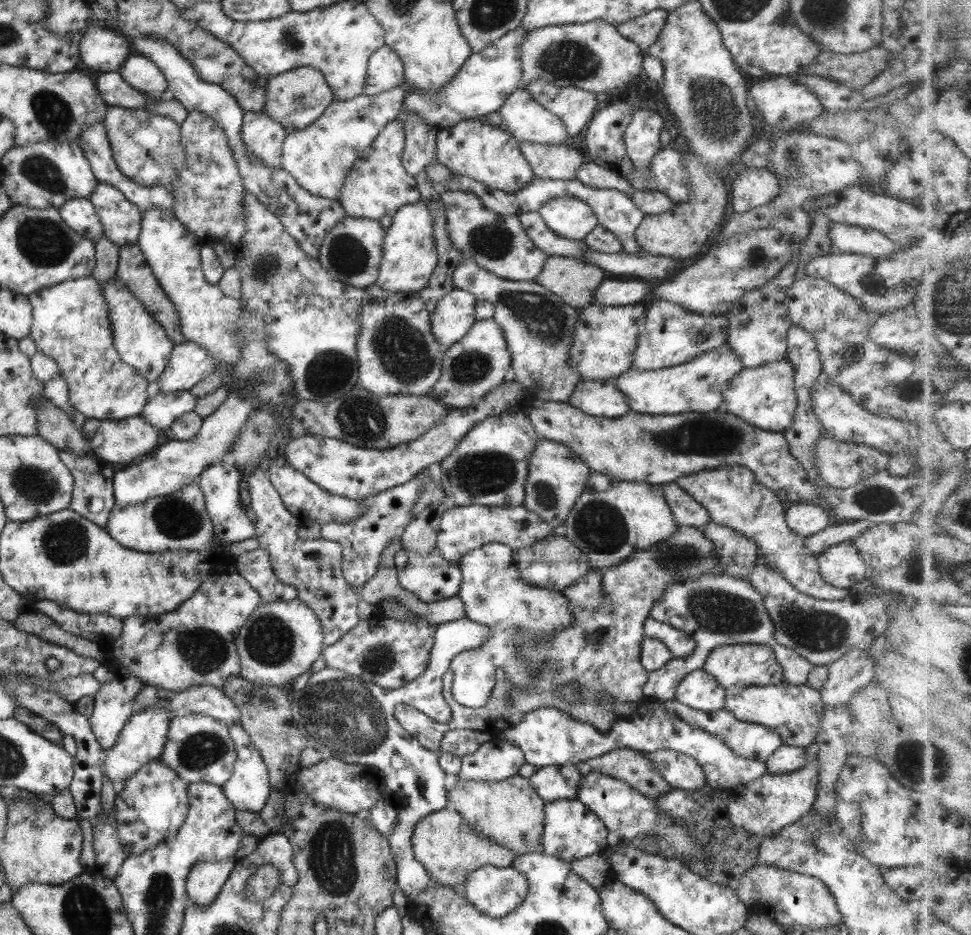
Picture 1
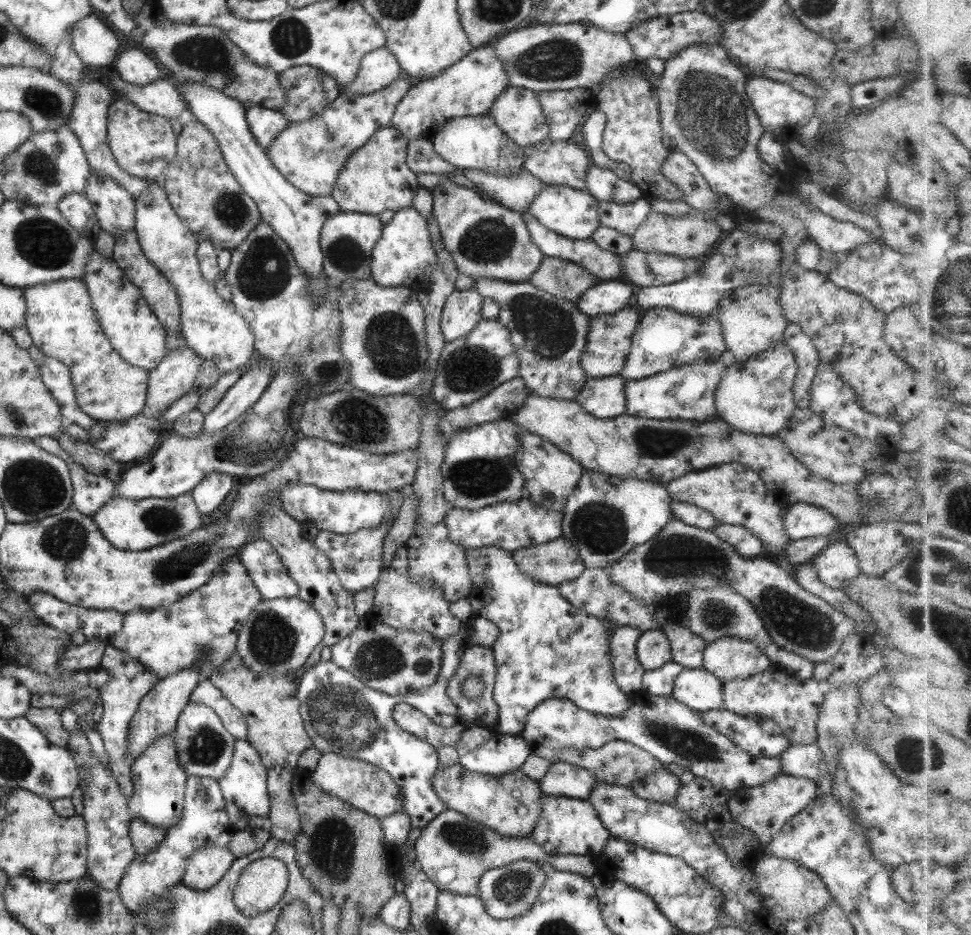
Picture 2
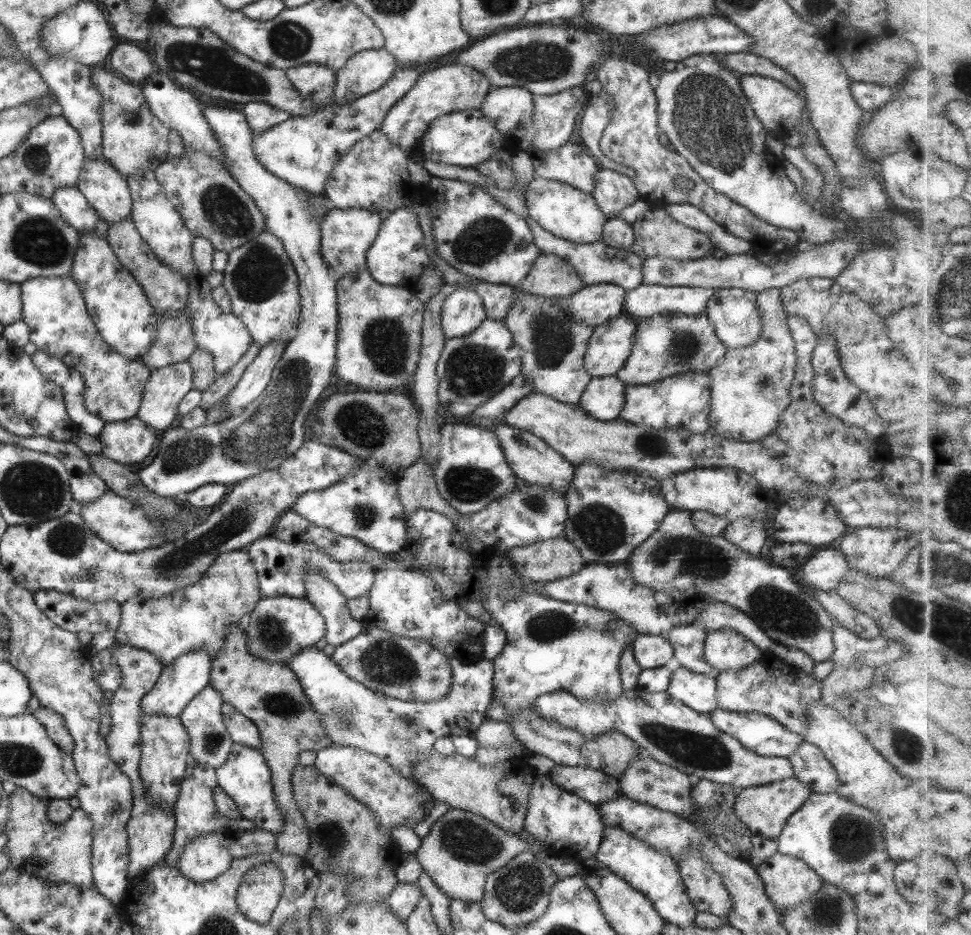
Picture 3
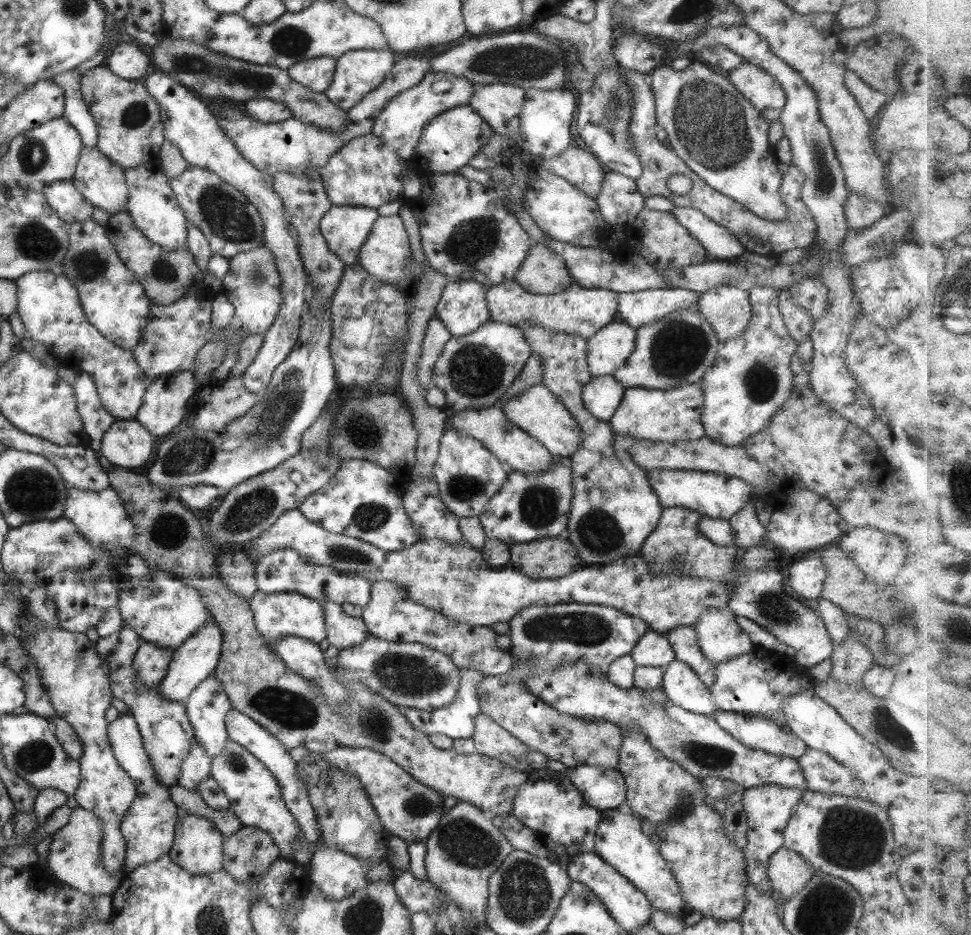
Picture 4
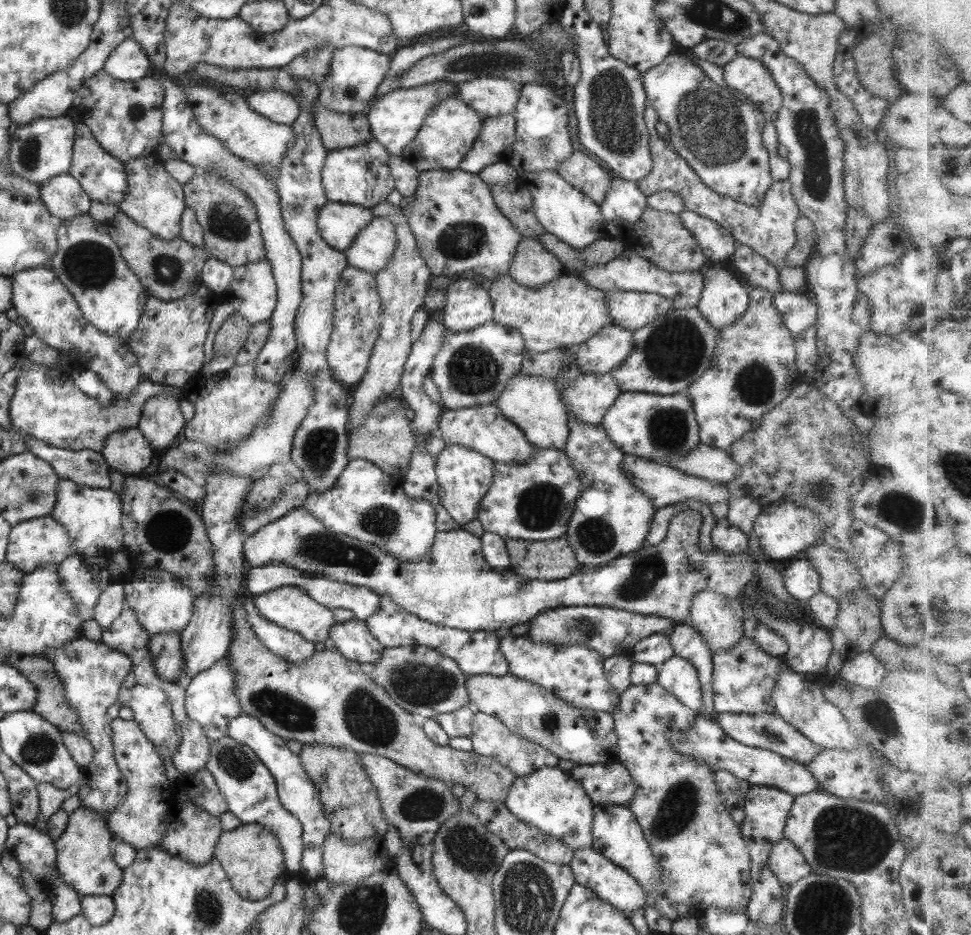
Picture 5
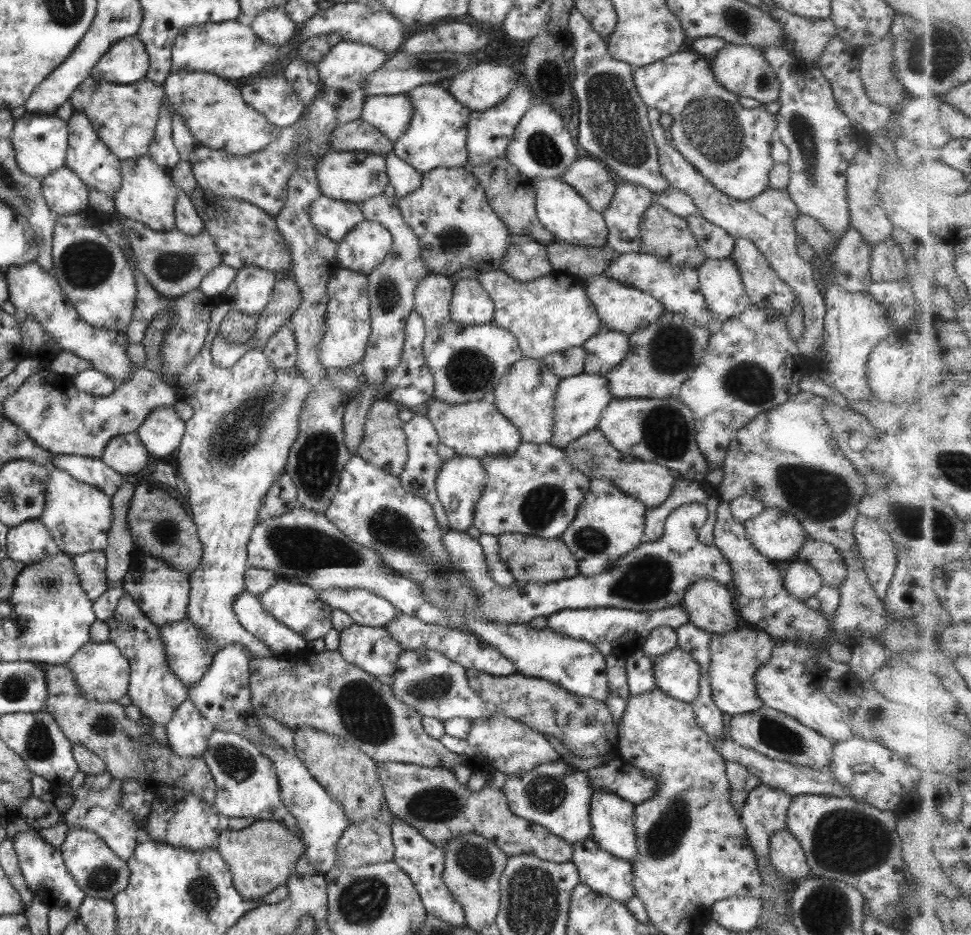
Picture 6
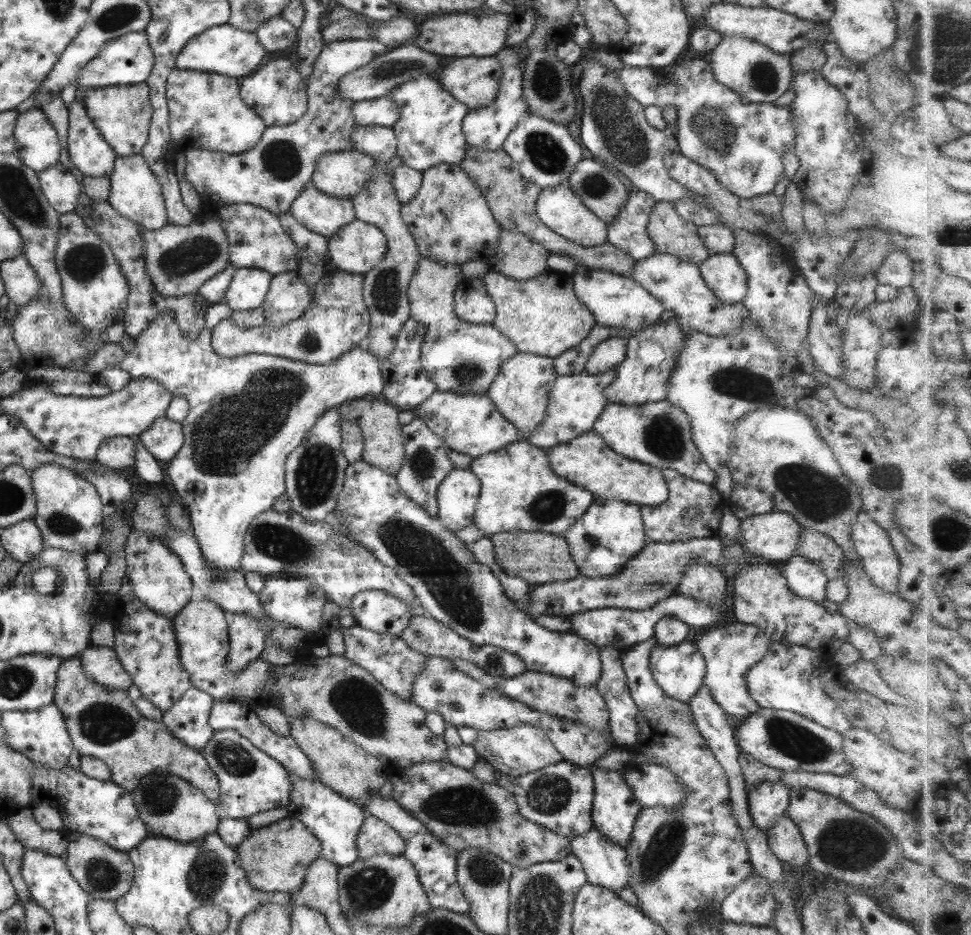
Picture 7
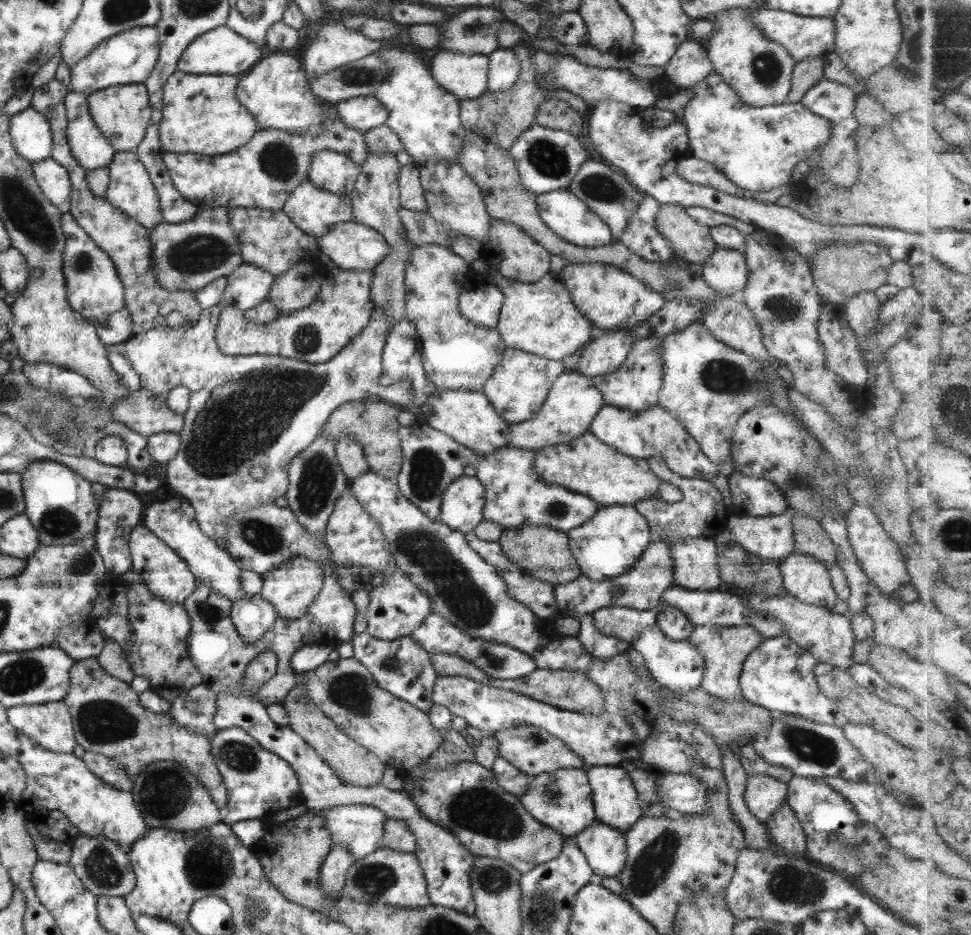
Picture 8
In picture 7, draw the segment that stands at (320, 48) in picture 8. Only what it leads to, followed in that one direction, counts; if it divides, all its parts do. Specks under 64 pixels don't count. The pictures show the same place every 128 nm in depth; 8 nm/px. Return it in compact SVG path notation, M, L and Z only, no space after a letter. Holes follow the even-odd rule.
M371 38L367 40L336 40L323 45L315 63L313 63L313 71L306 82L307 108L299 120L295 120L291 124L284 124L281 127L275 125L265 127L261 133L261 139L253 148L245 152L229 154L213 150L184 148L181 151L183 158L185 158L183 178L200 194L201 201L209 200L221 207L243 202L243 204L264 208L267 212L276 215L286 212L295 197L310 181L312 172L316 167L316 160L321 155L328 152L352 150L349 134L351 134L354 126L353 114L351 114L351 107L353 107L354 102L341 99L336 94L337 81L341 80L341 76L345 73L367 64L387 50L389 50L388 47Z

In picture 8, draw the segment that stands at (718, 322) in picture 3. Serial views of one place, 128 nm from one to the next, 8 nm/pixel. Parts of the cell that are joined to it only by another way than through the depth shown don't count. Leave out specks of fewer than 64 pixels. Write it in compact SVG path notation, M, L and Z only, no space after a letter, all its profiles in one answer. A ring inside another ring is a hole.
M716 248L697 269L715 294L738 297L744 290L748 272L743 252Z

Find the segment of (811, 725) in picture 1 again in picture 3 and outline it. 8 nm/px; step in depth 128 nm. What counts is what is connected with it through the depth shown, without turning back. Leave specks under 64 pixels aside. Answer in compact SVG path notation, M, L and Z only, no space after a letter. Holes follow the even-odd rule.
M762 652L754 663L735 671L715 674L717 707L729 712L759 713L777 718L777 722L803 738L805 731L805 707L819 700L819 682L811 674L804 673L790 664L779 661L773 655Z

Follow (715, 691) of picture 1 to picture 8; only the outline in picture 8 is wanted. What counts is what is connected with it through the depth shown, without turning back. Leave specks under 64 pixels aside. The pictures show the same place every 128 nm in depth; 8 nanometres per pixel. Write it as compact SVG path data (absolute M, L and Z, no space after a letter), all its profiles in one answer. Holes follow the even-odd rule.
M653 623L637 633L637 639L631 641L630 648L641 654L649 675L670 693L686 693L700 687L705 668L703 656L687 640L671 640Z

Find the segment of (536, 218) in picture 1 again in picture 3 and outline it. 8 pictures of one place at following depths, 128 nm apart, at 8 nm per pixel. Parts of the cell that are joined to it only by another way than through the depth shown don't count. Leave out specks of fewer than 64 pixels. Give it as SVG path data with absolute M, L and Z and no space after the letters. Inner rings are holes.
M525 216L525 220L531 231L533 242L540 252L562 258L575 269L584 285L614 284L627 292L641 284L642 258L631 251L611 248L602 240L589 244L569 242L545 232L535 220L531 220L531 216Z

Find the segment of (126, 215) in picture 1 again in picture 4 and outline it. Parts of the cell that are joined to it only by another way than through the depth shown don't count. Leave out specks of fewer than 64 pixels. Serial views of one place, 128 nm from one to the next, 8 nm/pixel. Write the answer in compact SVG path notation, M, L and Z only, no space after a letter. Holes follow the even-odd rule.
M82 145L71 181L77 192L80 192L86 201L89 201L94 207L107 212L109 216L126 211L128 196L127 185L124 179L124 169L103 156L96 145L93 145L93 147Z

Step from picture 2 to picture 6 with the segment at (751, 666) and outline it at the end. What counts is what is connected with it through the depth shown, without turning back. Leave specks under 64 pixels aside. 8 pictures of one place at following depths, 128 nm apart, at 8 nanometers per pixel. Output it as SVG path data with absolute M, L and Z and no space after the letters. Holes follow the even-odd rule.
M703 578L689 585L681 606L693 626L711 635L723 635L737 628L737 612L727 586Z

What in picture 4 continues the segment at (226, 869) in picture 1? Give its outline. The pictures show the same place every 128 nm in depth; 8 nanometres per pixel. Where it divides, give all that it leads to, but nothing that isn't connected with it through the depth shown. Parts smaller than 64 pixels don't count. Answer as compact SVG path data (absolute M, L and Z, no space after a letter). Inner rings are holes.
M179 813L168 857L193 875L205 875L223 868L223 837L205 818Z

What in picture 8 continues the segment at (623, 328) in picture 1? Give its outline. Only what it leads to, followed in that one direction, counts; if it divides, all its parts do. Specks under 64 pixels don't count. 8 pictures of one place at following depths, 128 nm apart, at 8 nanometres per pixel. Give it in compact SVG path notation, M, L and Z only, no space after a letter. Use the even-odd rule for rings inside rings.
M627 330L605 331L592 338L582 348L575 372L587 378L614 372L625 361L633 340Z

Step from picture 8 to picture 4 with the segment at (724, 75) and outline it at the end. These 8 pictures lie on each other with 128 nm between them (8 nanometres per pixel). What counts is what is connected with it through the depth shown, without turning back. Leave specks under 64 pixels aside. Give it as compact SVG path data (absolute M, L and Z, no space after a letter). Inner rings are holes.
M745 62L739 63L739 66L729 71L726 78L733 84L735 90L759 111L759 115L767 124L779 121L786 97L781 86L770 74L762 71L757 65Z

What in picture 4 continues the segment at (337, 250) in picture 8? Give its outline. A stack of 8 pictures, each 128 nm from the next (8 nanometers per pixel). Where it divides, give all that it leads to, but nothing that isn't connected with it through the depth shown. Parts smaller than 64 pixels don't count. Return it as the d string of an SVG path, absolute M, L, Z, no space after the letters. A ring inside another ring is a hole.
M398 214L378 216L361 245L358 264L370 275L387 284L405 275L411 250L409 238Z

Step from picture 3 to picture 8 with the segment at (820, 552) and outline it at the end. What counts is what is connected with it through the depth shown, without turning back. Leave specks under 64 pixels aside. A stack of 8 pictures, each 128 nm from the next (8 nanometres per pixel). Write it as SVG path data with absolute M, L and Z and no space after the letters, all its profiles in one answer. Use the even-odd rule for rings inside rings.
M791 552L778 560L786 592L805 604L830 609L835 604L828 569L812 556Z

